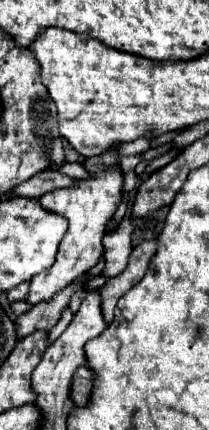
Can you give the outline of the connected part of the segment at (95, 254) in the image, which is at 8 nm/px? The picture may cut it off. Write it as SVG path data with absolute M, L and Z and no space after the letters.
M114 148L104 152L100 156L100 166L98 172L92 172L94 176L88 180L80 180L74 186L52 190L44 196L40 196L40 206L48 212L60 214L68 220L68 232L60 240L58 252L56 252L56 262L42 272L40 276L34 276L30 280L30 290L26 294L28 304L40 304L40 302L50 302L62 288L72 284L72 280L80 278L86 274L90 268L98 264L102 258L102 238L106 234L106 224L114 216L118 204L120 204L120 192L122 192L122 172L116 166L118 154Z

